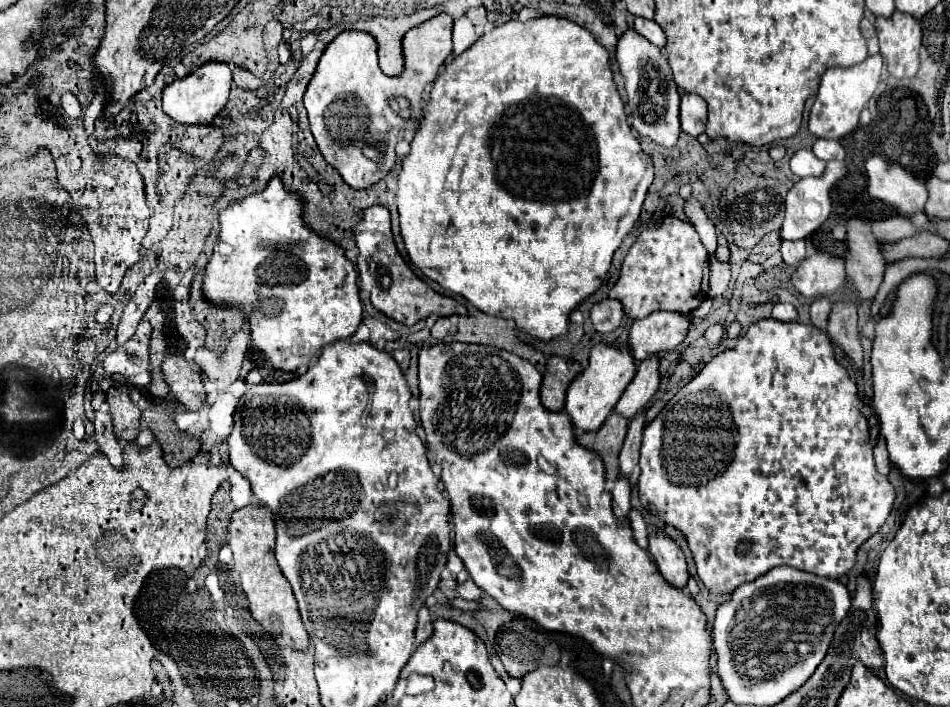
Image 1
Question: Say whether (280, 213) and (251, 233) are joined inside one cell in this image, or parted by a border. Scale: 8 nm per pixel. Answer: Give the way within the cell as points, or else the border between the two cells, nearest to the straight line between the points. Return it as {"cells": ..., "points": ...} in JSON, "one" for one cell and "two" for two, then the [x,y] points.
{"cells":"one","points":[[263,215]]}

